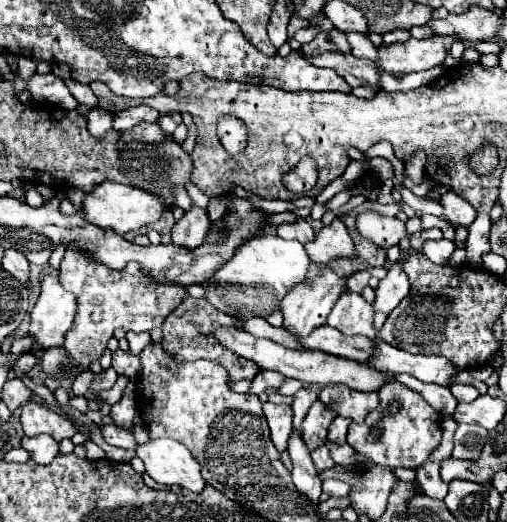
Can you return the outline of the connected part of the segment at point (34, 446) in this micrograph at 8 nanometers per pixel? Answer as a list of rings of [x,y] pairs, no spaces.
[[[23,436],[21,446],[29,452],[29,456],[37,464],[49,464],[59,454],[59,442],[55,442],[49,436],[33,436],[33,438]]]

